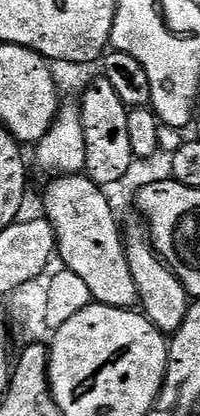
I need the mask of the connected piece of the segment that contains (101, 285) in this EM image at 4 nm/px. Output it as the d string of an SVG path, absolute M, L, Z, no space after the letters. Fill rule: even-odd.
M82 174L58 176L51 182L54 183L47 188L46 198L44 196L44 214L45 217L49 218L54 229L54 235L58 241L56 254L60 262L62 258L61 265L84 280L95 303L122 309L135 307L138 303L136 280L132 280L132 268L126 259L124 234L120 226L118 230L118 218L114 215L114 210L110 207L109 200L106 199L107 191L103 187L96 185L91 178Z

